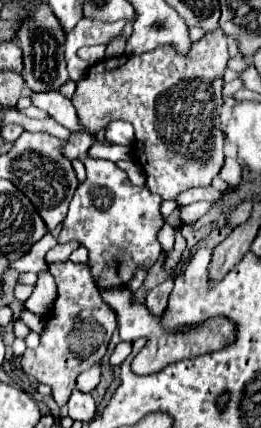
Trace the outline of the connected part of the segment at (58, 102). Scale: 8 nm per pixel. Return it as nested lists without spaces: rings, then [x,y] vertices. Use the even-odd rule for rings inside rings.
[[[28,92],[28,96],[32,98],[34,106],[42,108],[44,112],[48,112],[50,118],[54,118],[58,124],[66,126],[70,132],[84,130],[78,124],[76,110],[74,110],[72,102],[68,98],[64,98],[60,92]]]

